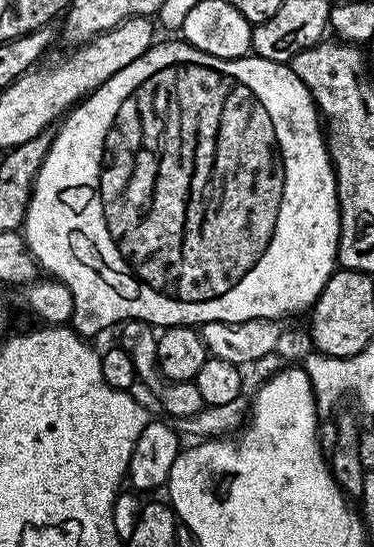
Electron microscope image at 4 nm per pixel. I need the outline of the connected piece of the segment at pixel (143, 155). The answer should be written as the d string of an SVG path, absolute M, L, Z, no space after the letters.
M184 41L160 43L131 61L131 65L119 69L102 87L89 92L56 128L53 143L33 182L23 224L25 243L33 260L42 272L50 271L53 274L50 276L64 283L73 294L75 330L82 337L97 335L112 323L117 325L130 319L141 319L154 328L164 329L211 321L281 321L284 315L308 312L335 270L341 206L337 203L337 175L329 160L327 139L307 85L293 72L292 66L267 61L258 55L220 59Z

